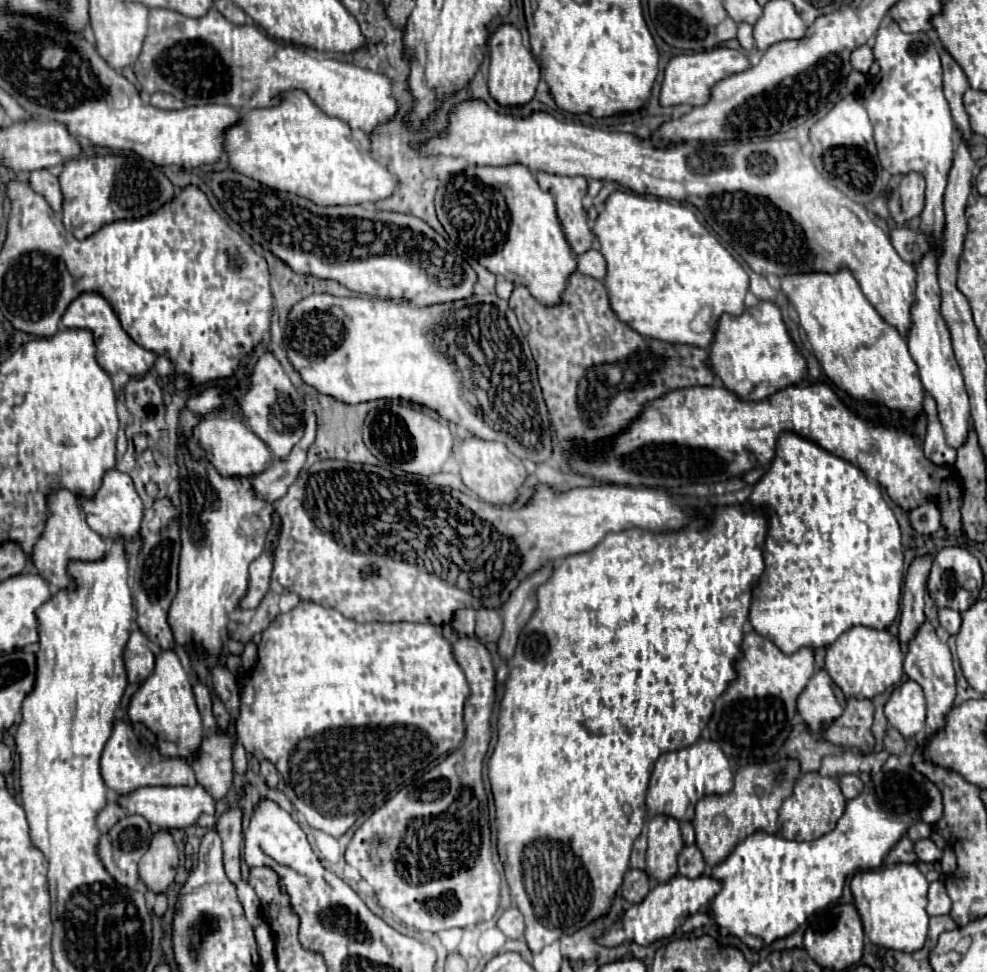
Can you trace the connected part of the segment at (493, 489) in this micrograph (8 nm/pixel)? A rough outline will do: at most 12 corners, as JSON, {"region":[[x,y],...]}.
{"region":[[466,435],[454,449],[462,483],[510,505],[526,469],[500,441]]}

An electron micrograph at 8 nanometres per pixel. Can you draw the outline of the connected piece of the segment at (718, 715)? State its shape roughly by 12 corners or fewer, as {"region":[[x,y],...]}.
{"region":[[744,635],[738,679],[708,737],[742,765],[770,763],[792,729],[814,651]]}

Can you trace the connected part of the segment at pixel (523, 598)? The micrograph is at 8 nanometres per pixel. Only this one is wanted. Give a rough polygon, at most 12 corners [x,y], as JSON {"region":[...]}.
{"region":[[548,565],[530,575],[502,605],[498,655],[514,655],[518,633],[536,609]]}

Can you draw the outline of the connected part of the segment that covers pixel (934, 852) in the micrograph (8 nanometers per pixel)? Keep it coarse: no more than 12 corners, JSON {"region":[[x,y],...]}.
{"region":[[932,839],[914,843],[920,861],[934,863],[942,857],[942,851]]}

